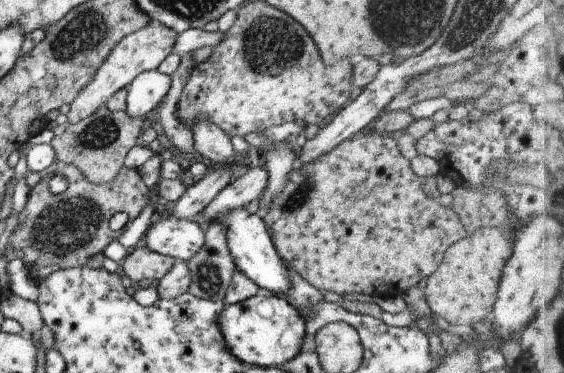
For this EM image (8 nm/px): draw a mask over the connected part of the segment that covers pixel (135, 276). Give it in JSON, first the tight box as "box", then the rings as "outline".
{"box":[122,246,178,285],"outline":[[[147,246],[135,247],[123,258],[122,272],[134,285],[142,280],[159,281],[178,261],[172,256],[152,252]]]}

